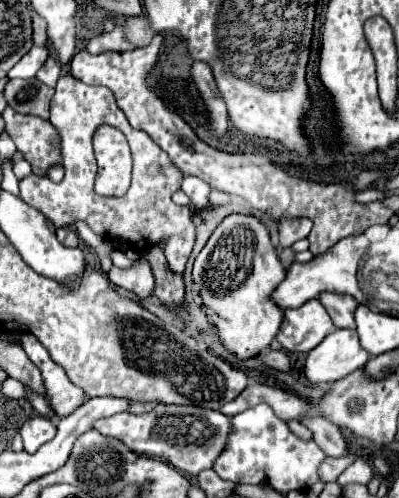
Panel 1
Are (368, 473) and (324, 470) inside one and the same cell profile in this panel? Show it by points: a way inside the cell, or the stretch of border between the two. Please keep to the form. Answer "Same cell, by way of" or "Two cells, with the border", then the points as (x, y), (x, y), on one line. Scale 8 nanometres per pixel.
Two cells, with the border (338, 481), (339, 476), (341, 476), (341, 474), (352, 463), (354, 463), (354, 461), (357, 459), (357, 456)

